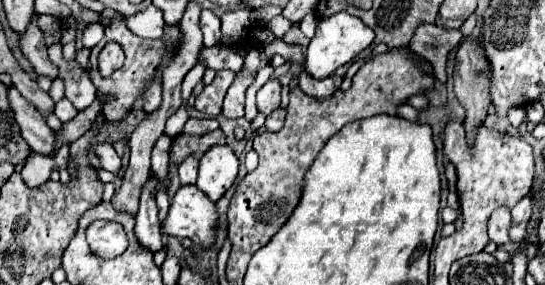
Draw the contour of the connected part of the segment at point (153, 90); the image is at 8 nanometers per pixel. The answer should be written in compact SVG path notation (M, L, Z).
M153 80L143 92L143 110L151 114L153 110L157 110L159 102L161 102L161 82Z

